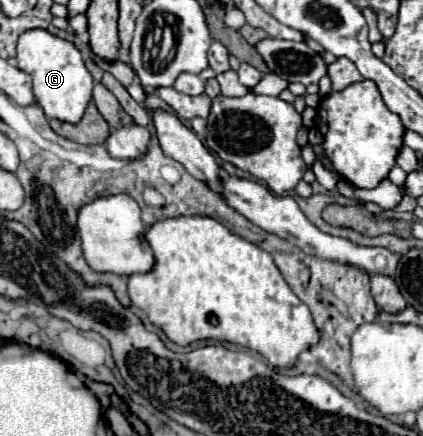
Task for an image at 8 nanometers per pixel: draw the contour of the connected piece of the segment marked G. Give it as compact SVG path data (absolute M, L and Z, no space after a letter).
M45 29L25 31L17 43L17 67L31 75L35 101L41 105L49 119L59 119L65 123L81 121L87 103L91 101L93 77L73 43L55 37Z

